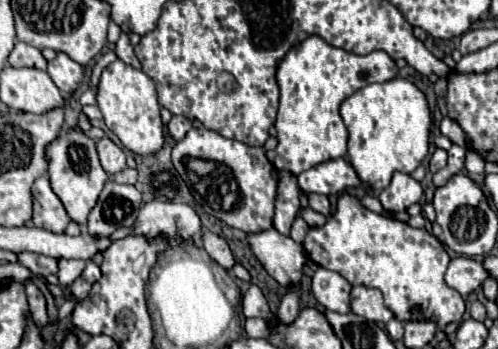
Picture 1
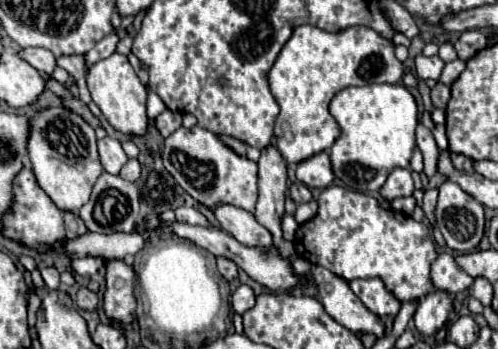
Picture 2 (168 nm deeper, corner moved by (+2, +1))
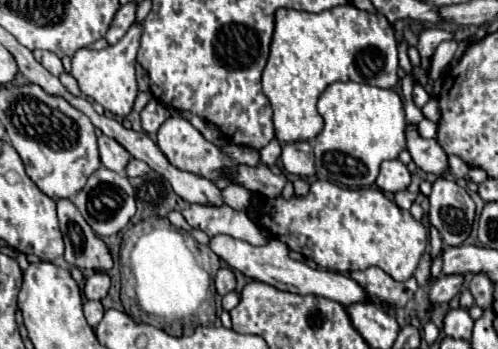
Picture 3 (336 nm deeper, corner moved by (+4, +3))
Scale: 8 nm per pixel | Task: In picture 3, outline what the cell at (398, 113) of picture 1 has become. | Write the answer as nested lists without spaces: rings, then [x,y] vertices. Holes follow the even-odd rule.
[[[354,81],[332,83],[318,99],[318,113],[324,119],[324,129],[312,139],[316,177],[324,181],[334,181],[342,187],[370,187],[378,177],[378,167],[386,159],[396,159],[406,147],[406,117],[402,99],[392,89],[380,89],[372,85],[360,85]]]

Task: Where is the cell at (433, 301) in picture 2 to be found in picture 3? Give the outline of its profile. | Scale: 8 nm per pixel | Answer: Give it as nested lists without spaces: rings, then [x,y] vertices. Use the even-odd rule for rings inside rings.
[[[444,275],[444,277],[438,277],[438,279],[432,283],[430,301],[432,301],[434,305],[448,303],[454,295],[460,293],[462,283],[464,283],[464,275]]]

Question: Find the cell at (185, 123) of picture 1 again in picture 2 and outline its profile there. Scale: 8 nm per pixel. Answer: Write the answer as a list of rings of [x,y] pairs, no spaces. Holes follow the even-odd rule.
[[[168,109],[162,115],[158,115],[158,119],[156,119],[156,127],[162,133],[162,137],[168,137],[180,125],[182,125],[182,115],[174,113],[174,111],[168,111]]]

